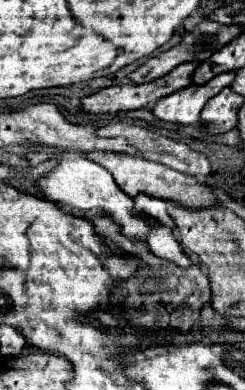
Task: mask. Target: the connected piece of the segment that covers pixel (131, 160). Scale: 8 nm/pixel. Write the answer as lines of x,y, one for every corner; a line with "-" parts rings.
83,153
83,155
87,159
103,165
113,175
117,185
131,197
135,197
139,191
143,191
143,193
159,197
159,199
177,201
177,203
181,203
185,207
209,207
209,205
213,205
217,201
217,197
211,193
211,189
207,185
199,183
193,175
179,173
179,171
167,167
167,165
153,163
153,161
147,161
143,157
135,157
135,155
123,157
123,153

